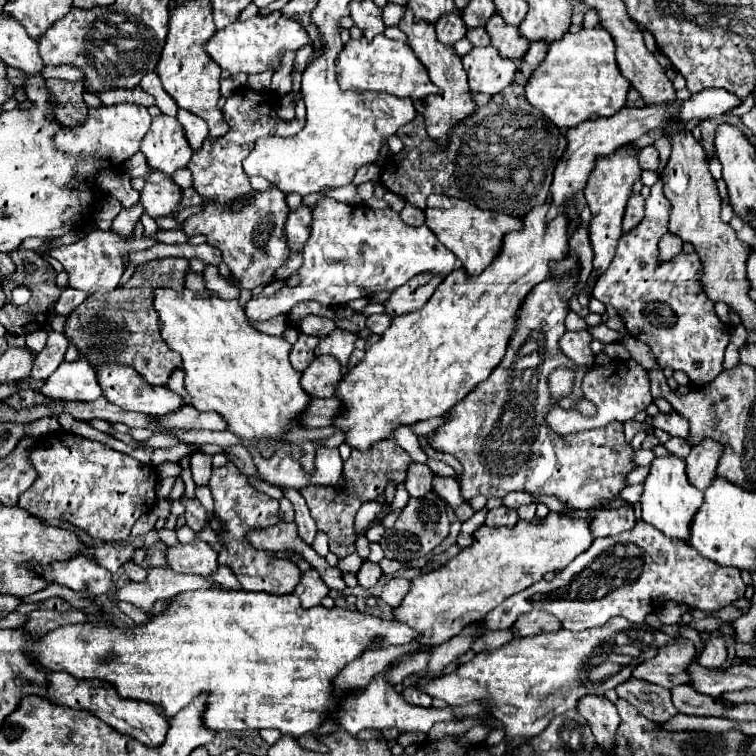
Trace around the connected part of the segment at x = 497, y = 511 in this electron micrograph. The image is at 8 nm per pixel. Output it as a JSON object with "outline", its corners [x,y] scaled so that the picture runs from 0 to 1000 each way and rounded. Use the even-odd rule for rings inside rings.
{"outline":[[[669,669],[646,675],[646,680],[643,680],[643,696],[648,696],[648,698],[661,698],[661,696],[680,698],[683,690],[685,690],[683,675],[675,675],[675,672],[669,672]]]}

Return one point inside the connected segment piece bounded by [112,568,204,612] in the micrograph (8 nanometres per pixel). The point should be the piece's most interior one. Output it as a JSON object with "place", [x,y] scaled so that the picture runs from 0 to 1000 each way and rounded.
{"place":[213,771]}

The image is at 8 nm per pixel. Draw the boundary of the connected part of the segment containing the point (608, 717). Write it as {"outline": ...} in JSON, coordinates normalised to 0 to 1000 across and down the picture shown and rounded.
{"outline":[[[772,921],[765,929],[765,942],[778,952],[794,989],[812,987],[812,968],[820,958],[815,934],[802,921]]]}

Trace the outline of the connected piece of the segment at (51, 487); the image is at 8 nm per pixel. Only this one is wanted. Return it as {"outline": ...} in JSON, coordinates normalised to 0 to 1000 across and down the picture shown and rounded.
{"outline":[[[77,571],[50,579],[42,593],[40,611],[50,632],[26,656],[24,669],[53,688],[85,688],[127,714],[167,717],[177,690],[206,667],[206,622],[135,585]]]}

